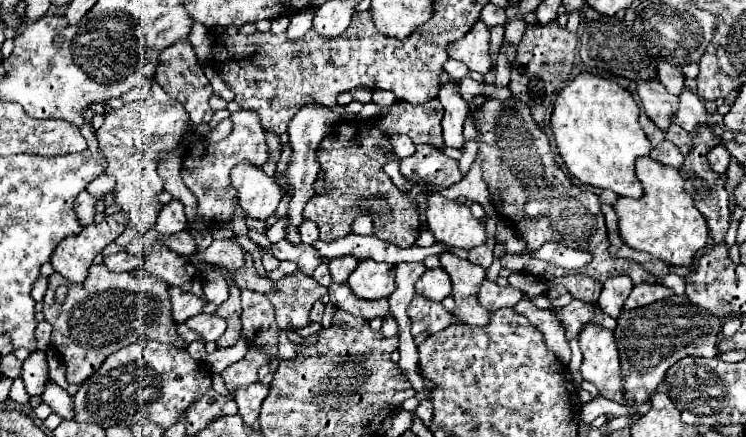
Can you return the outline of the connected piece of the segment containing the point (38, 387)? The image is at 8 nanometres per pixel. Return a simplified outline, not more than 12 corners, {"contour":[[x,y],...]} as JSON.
{"contour":[[44,352],[24,360],[22,380],[26,392],[40,396],[48,378]]}

